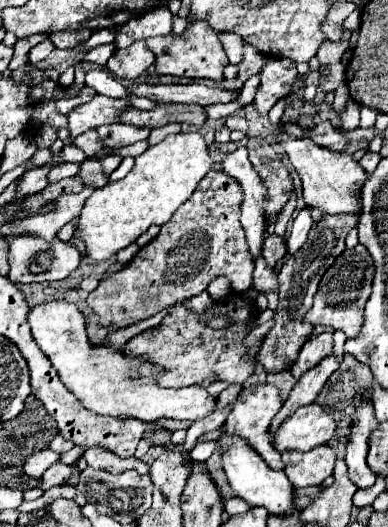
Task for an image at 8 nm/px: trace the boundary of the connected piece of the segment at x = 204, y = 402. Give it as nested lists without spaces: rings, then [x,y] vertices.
[[[65,300],[45,302],[31,308],[27,320],[37,346],[51,360],[63,384],[95,414],[129,416],[143,422],[155,422],[161,418],[201,420],[217,406],[217,398],[203,386],[161,388],[157,382],[163,376],[163,368],[143,358],[131,358],[109,346],[93,346],[85,332],[85,316],[75,304],[67,304]]]

